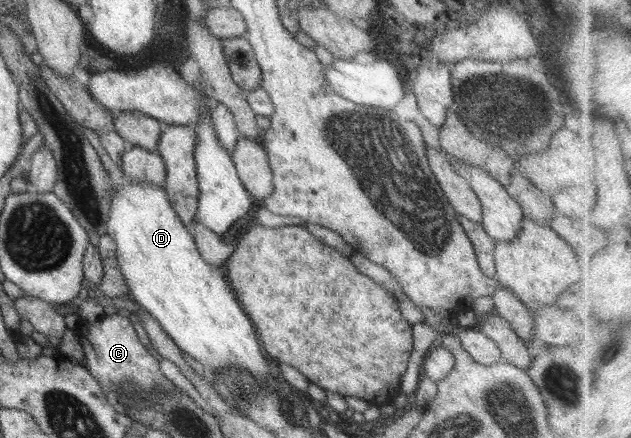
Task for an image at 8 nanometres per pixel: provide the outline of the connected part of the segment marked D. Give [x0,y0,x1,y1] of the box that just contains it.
[107,181,274,380]

